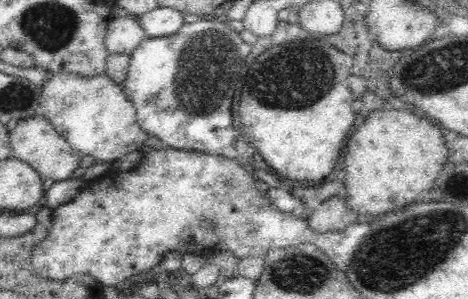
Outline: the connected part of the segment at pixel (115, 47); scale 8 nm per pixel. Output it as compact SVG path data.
M113 16L105 34L108 54L131 54L147 38L136 16Z

